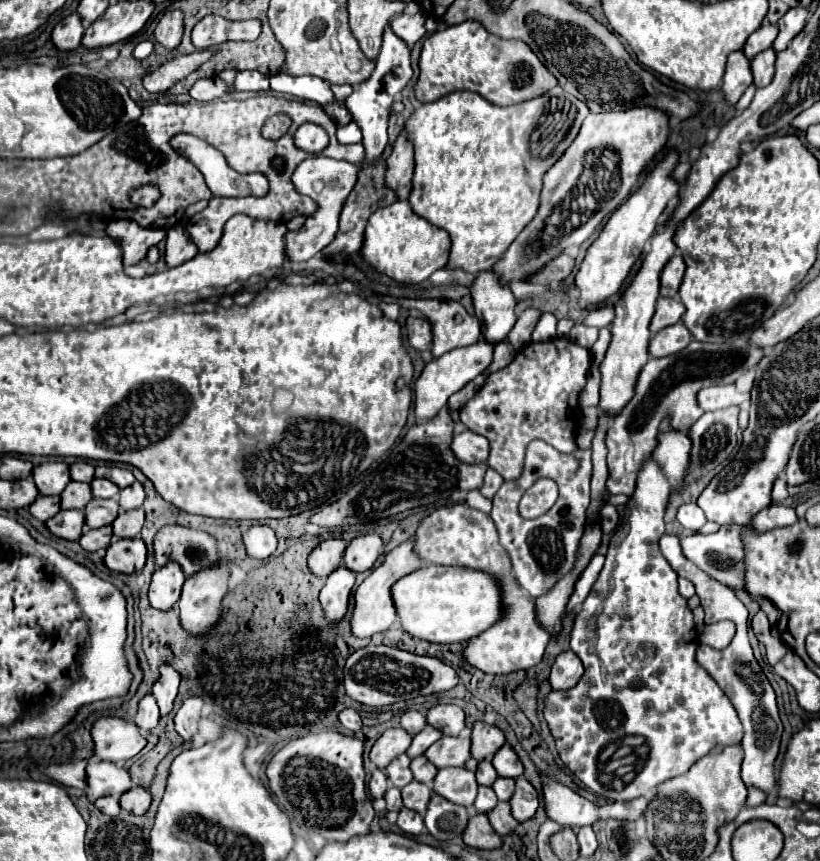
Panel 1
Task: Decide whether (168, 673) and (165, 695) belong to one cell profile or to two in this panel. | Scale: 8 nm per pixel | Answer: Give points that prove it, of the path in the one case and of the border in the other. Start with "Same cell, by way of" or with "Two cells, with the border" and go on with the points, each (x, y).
Same cell, by way of (168, 684)

